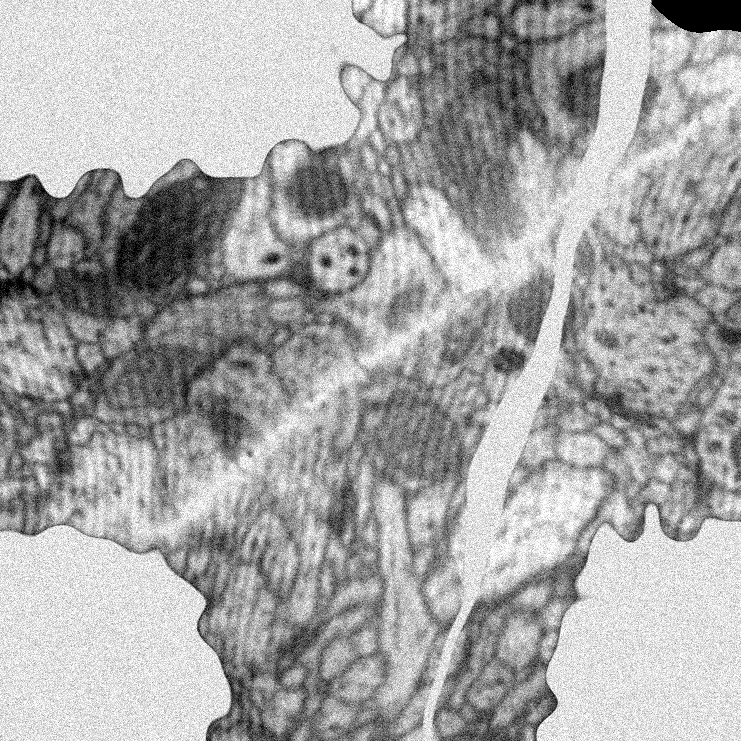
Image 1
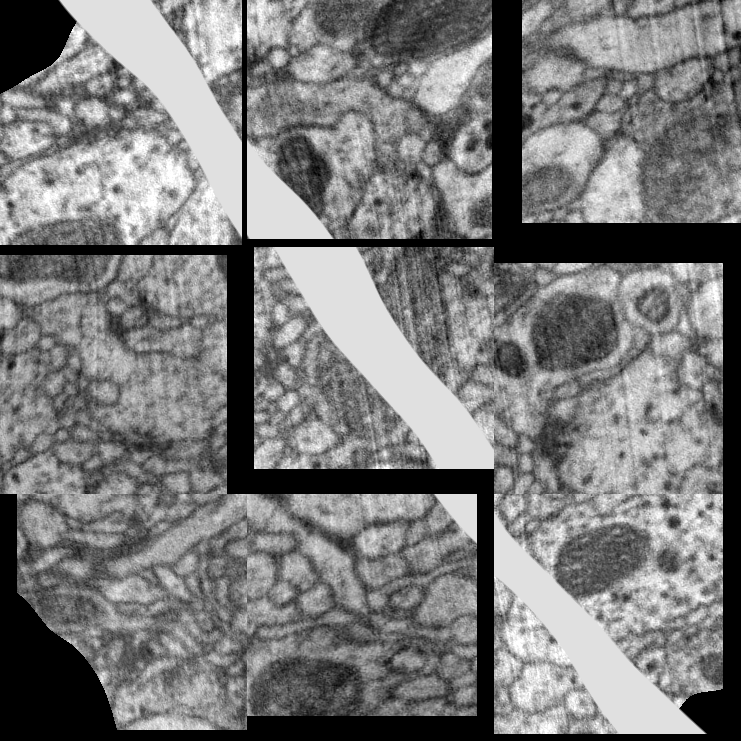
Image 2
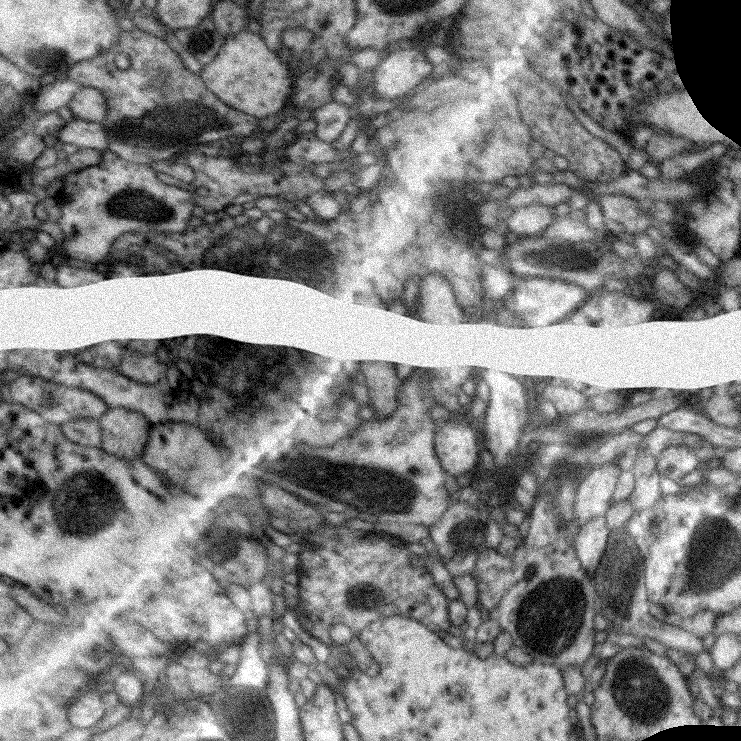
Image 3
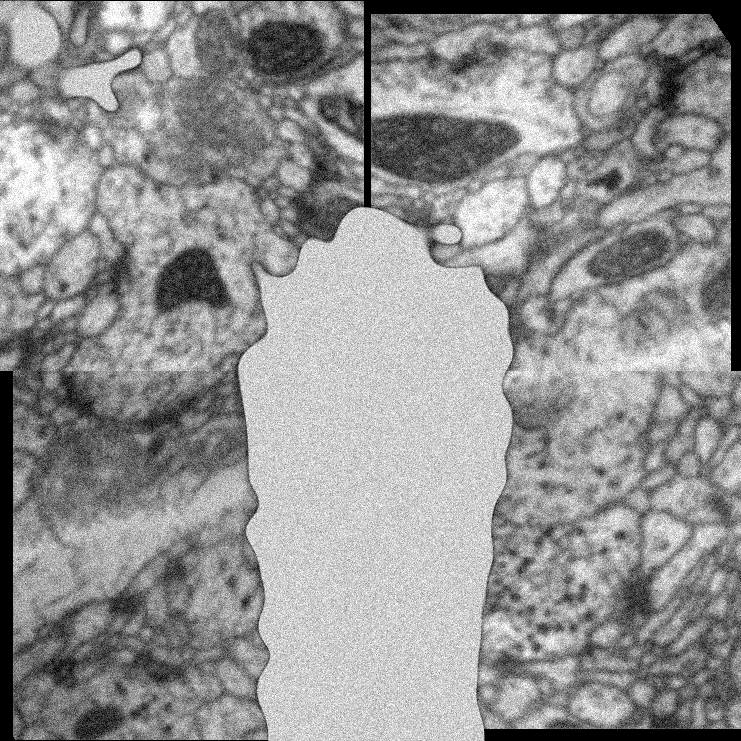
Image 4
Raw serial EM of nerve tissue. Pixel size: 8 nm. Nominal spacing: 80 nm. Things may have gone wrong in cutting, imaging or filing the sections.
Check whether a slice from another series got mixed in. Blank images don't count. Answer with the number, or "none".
3

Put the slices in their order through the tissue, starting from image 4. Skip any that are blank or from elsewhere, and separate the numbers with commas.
4, 1, 2

